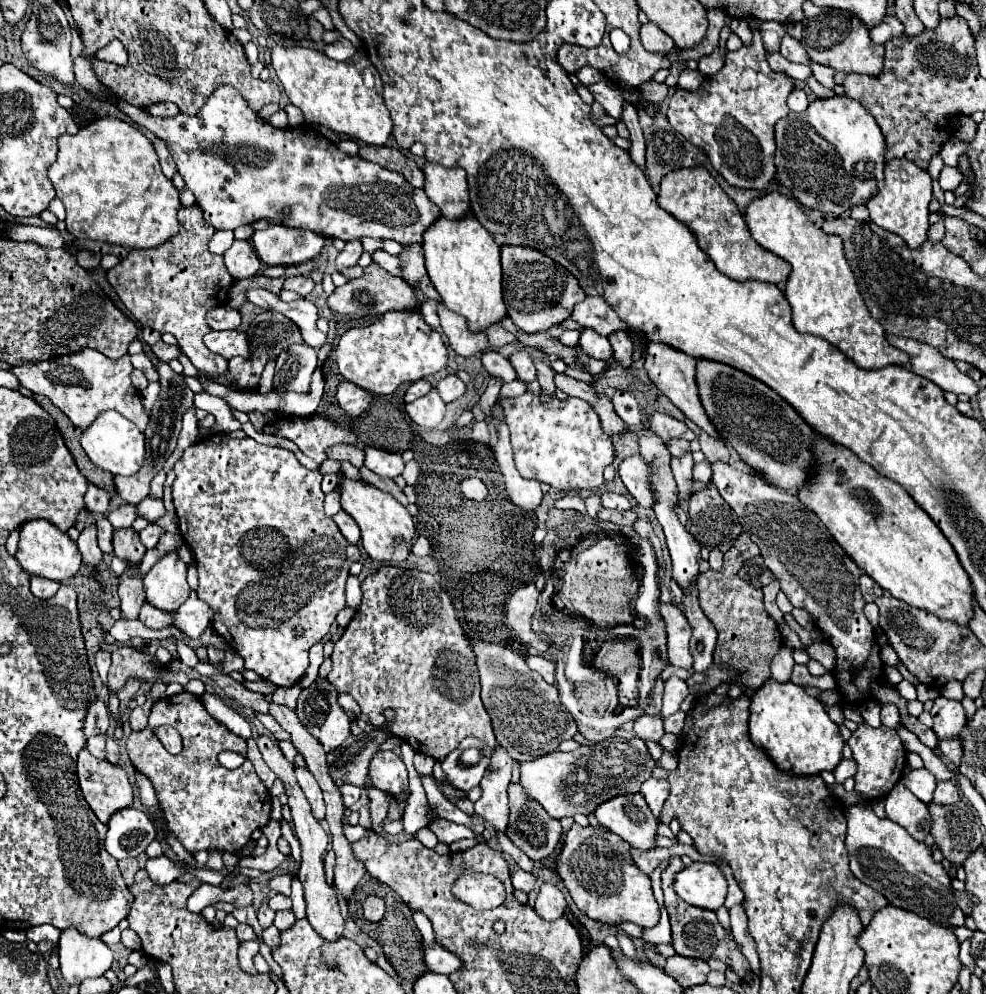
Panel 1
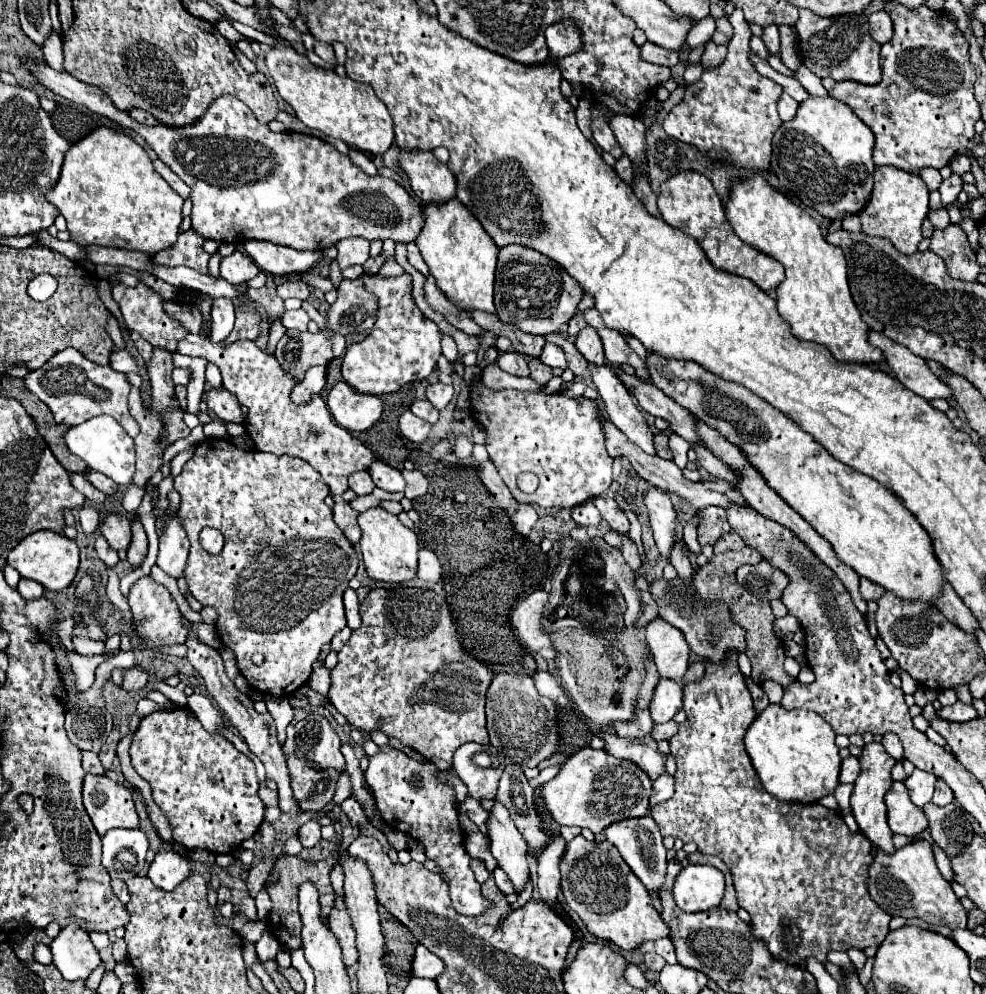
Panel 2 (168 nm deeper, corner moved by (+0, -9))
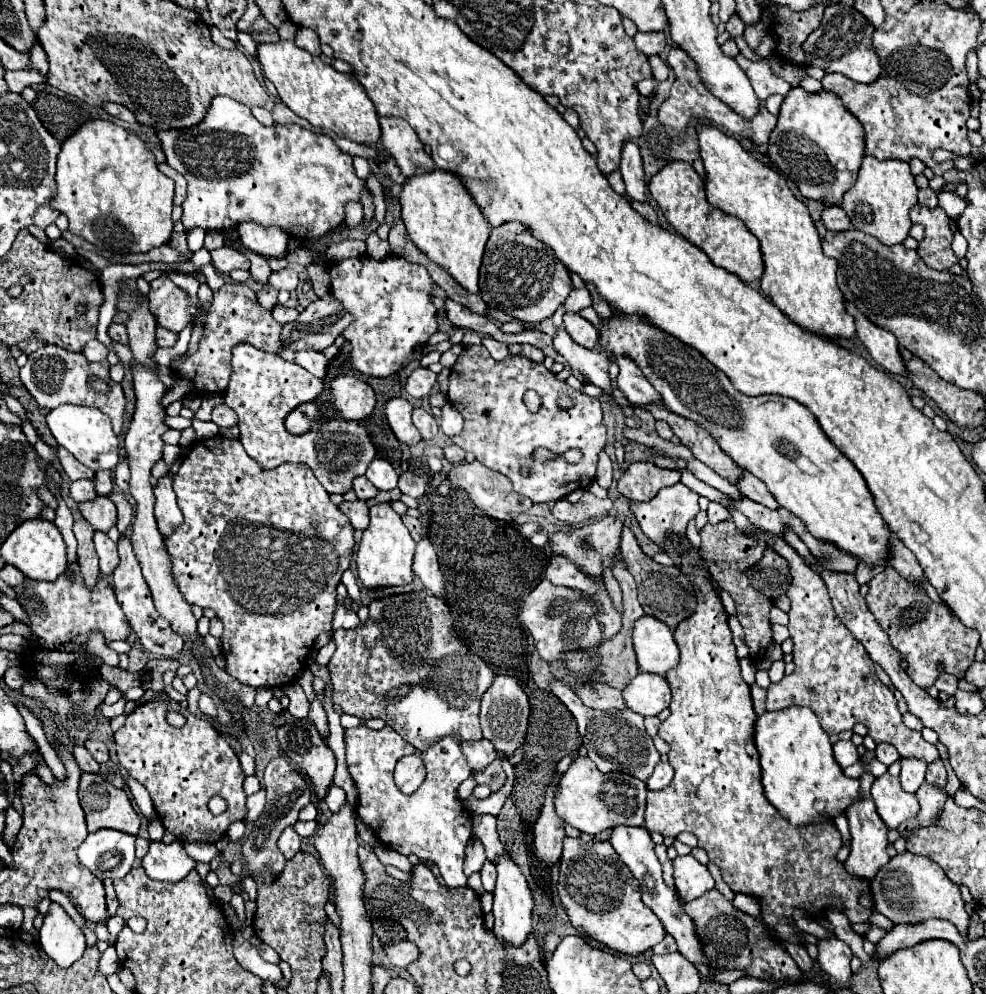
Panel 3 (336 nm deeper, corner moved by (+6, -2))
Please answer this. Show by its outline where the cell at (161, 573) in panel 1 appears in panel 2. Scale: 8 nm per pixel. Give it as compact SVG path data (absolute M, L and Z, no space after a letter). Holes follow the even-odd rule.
M173 517L163 535L159 537L159 557L157 565L173 579L179 579L185 575L185 563L187 563L187 551L189 551L189 539L183 531L183 527L177 523L177 517Z

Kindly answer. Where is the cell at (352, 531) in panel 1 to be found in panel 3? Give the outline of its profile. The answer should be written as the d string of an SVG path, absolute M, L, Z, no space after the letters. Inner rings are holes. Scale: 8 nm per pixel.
M361 500L343 502L339 508L341 508L341 512L347 514L347 518L351 520L355 530L365 530L367 528L367 524L369 524L369 506L365 502L361 502Z

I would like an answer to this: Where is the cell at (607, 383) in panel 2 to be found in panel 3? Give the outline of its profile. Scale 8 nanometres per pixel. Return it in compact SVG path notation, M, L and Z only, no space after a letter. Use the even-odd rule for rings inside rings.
M559 328L553 336L553 348L567 360L573 372L579 376L585 376L587 382L593 382L595 386L603 388L605 396L611 394L611 378L607 374L607 368L611 360L595 350L587 350L571 340L571 336L565 332L565 328Z

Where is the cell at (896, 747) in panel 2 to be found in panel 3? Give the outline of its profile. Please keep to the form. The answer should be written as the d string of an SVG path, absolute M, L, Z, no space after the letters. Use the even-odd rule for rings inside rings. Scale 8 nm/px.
M879 744L877 750L875 750L875 758L877 758L879 762L883 762L885 766L891 766L891 764L897 762L901 756L899 756L899 752L897 752L891 744Z

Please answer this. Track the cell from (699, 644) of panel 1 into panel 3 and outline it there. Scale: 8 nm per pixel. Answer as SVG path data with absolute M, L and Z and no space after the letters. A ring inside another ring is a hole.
M677 482L675 486L669 486L669 488L663 488L653 500L647 500L647 502L631 502L629 504L629 510L631 514L635 516L641 532L653 540L657 546L665 546L665 540L667 540L667 534L673 532L673 534L679 534L683 536L685 534L685 528L687 528L687 522L693 520L699 512L699 494L689 490L685 484Z

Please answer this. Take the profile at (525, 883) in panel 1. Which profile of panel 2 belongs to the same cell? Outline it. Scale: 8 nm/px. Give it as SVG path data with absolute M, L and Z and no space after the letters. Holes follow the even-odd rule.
M499 867L493 871L493 877L495 877L497 887L499 887L503 893L515 893L515 891L513 891L513 885L509 883L509 877L507 877Z

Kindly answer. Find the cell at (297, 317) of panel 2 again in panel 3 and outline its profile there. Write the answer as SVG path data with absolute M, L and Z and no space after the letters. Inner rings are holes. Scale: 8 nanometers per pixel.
M277 306L275 308L275 320L281 322L281 324L293 322L297 316L299 316L299 312L295 308L287 308L287 306Z

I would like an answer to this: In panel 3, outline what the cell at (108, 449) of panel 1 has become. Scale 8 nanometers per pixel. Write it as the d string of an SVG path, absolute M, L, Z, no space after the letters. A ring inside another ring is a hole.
M63 404L55 410L47 412L47 426L57 440L59 446L63 446L67 452L71 452L81 464L85 464L91 470L115 470L119 462L119 440L111 430L111 420L107 414L99 412L99 408L87 408L87 406L71 406Z

